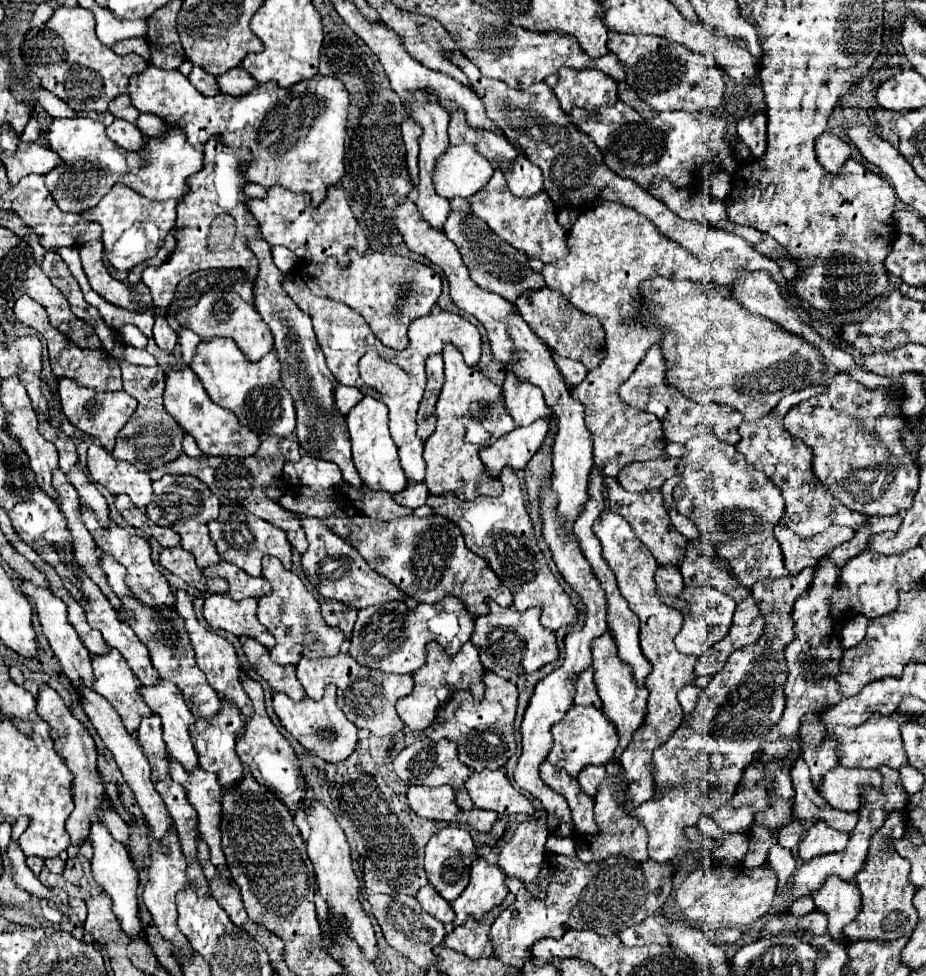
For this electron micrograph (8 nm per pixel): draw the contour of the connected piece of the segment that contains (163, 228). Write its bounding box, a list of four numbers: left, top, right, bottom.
[81,184,177,270]

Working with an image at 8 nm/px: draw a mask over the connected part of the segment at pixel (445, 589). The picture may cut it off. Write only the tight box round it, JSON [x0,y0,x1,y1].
[279,488,513,616]

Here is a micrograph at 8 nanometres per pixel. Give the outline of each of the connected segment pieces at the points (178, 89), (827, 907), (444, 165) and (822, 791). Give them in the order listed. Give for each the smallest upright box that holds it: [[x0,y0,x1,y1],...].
[[129,66,349,206],[811,876,859,944],[433,144,493,200],[815,766,881,812]]

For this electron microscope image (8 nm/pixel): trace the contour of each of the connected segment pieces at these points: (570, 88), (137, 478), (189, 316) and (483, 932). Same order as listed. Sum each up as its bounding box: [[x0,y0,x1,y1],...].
[[553,68,619,114],[87,444,153,508],[175,292,273,362],[445,920,493,960]]

